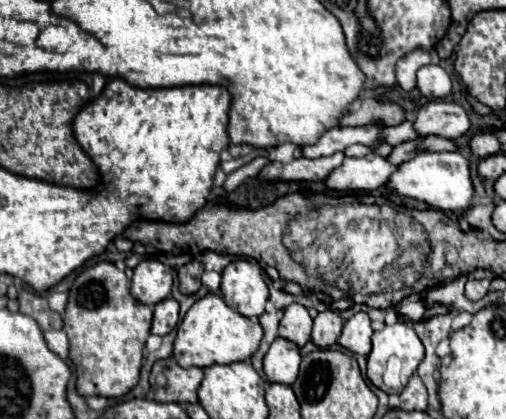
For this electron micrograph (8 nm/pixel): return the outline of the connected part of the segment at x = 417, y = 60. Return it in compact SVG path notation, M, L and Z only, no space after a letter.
M414 49L406 53L398 63L396 63L396 81L404 91L410 91L416 87L416 71L422 65L428 63L438 63L440 57L436 49Z

